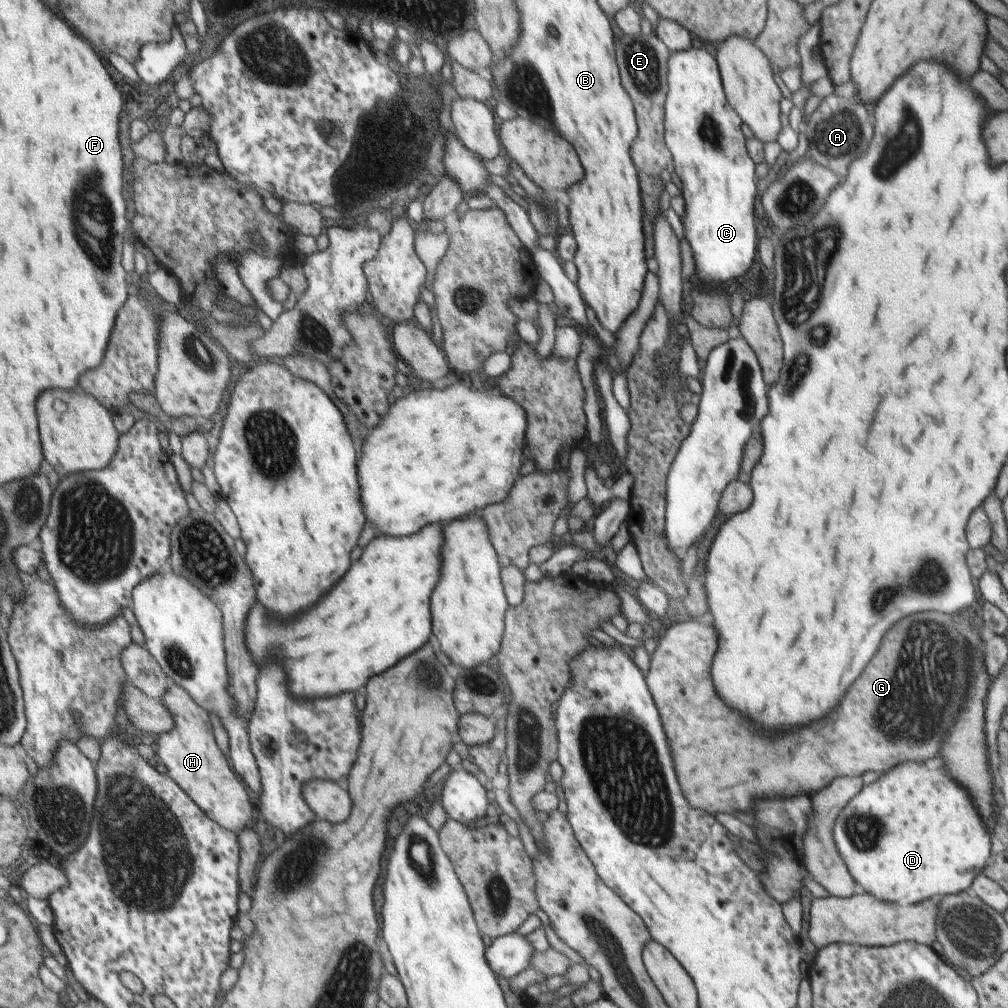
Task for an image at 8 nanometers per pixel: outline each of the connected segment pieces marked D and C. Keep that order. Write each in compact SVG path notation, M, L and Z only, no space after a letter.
M901 762L882 772L875 782L865 784L836 816L831 836L857 892L871 894L881 902L897 906L917 904L964 892L981 873L989 854L989 832L967 790L963 790L945 768L929 770L923 762Z
M689 46L687 50L670 52L666 68L667 92L664 100L664 142L667 146L675 174L681 181L682 198L685 202L681 226L689 244L694 275L692 282L703 284L725 284L743 274L755 256L753 246L753 202L755 202L755 176L753 161L745 152L741 136L741 118L726 100L721 90L721 80L715 60L704 48Z

